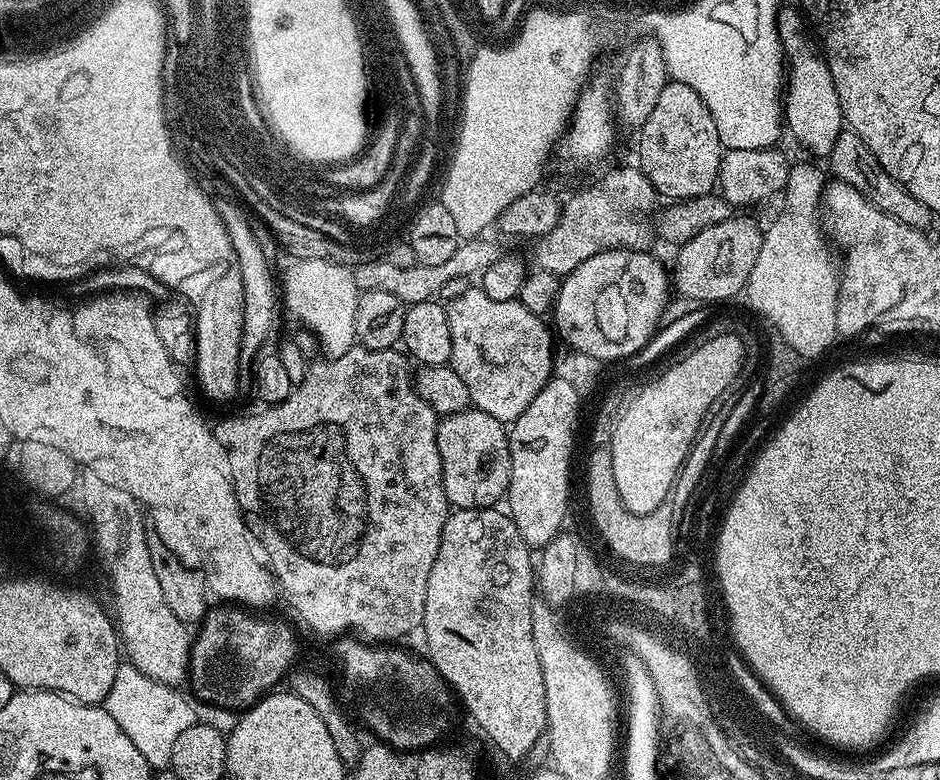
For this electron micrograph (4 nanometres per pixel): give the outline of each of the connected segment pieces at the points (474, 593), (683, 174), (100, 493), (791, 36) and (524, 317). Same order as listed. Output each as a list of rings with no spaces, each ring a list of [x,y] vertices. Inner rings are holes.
[[[499,507],[491,508],[458,508],[449,515],[446,526],[442,530],[442,542],[438,546],[438,558],[434,558],[434,566],[430,566],[430,579],[426,582],[426,610],[422,633],[428,643],[427,659],[432,661],[447,682],[448,687],[464,703],[472,720],[492,739],[492,744],[504,756],[523,757],[533,743],[545,735],[548,727],[546,690],[543,686],[542,667],[534,648],[534,636],[531,634],[531,610],[534,601],[534,556],[528,544],[522,538],[518,526],[507,511]]]
[[[669,79],[662,94],[658,97],[658,102],[654,105],[654,110],[650,111],[650,116],[646,122],[638,129],[640,135],[640,161],[638,167],[648,179],[649,185],[657,188],[667,199],[672,202],[682,200],[695,200],[698,196],[707,196],[717,187],[720,179],[720,158],[722,155],[722,145],[718,138],[718,126],[714,126],[714,114],[702,102],[702,98],[686,86],[686,82],[678,82]]]
[[[88,476],[85,480],[83,477],[82,488],[83,484],[84,508],[92,512],[90,532],[94,537],[94,552],[98,560],[100,556],[100,564],[112,583],[112,604],[116,607],[114,623],[123,651],[133,668],[143,675],[162,684],[180,686],[183,680],[185,683],[189,679],[190,628],[166,606],[158,574],[154,574],[154,562],[150,562],[147,550],[150,532],[144,528],[146,516],[142,506],[119,483]]]
[[[781,7],[776,17],[776,29],[780,35],[780,45],[787,56],[786,91],[782,96],[782,116],[786,128],[804,148],[809,148],[816,158],[827,157],[834,142],[845,127],[842,106],[838,102],[838,90],[834,90],[834,78],[830,78],[828,61],[812,49],[808,36],[804,33],[805,17],[795,7]],[[804,19],[804,20],[803,20]],[[817,56],[817,57],[816,57]]]
[[[470,286],[466,290],[466,294],[461,294],[459,298],[447,301],[448,321],[450,322],[450,342],[452,343],[452,359],[451,363],[455,365],[455,370],[466,384],[469,390],[469,398],[471,403],[480,411],[490,414],[490,418],[498,418],[501,422],[511,422],[522,414],[522,410],[526,410],[526,406],[530,406],[530,402],[534,402],[534,398],[542,390],[542,386],[546,386],[548,381],[553,379],[552,372],[552,336],[554,340],[554,332],[551,327],[544,325],[545,317],[543,315],[526,310],[526,306],[522,306],[519,299],[499,300],[498,298],[490,298],[490,294],[486,294],[483,287]]]

